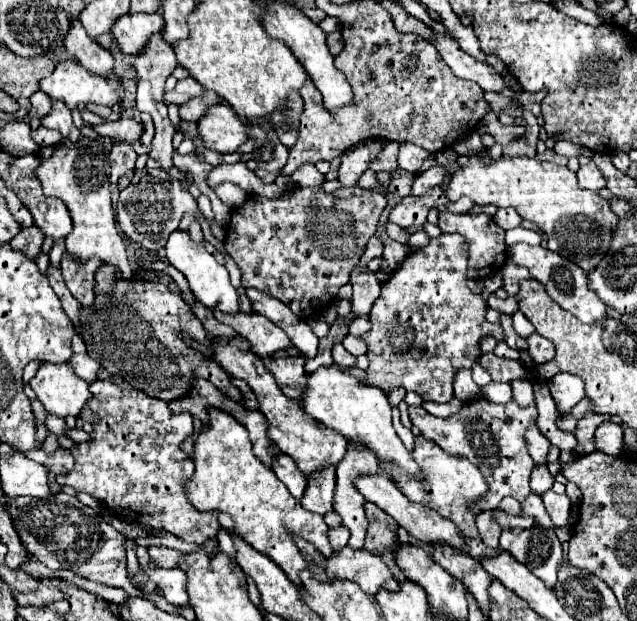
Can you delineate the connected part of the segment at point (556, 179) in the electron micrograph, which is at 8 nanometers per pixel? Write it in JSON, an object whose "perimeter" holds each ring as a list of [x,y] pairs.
{"perimeter":[[[486,147],[470,155],[468,163],[458,167],[448,183],[446,197],[450,201],[464,195],[472,197],[478,205],[514,207],[522,219],[536,223],[544,231],[550,251],[574,261],[584,269],[584,273],[594,269],[608,251],[612,229],[618,221],[608,201],[598,193],[580,189],[576,173],[572,173],[568,167],[530,157],[502,155],[500,159],[492,159]]]}

